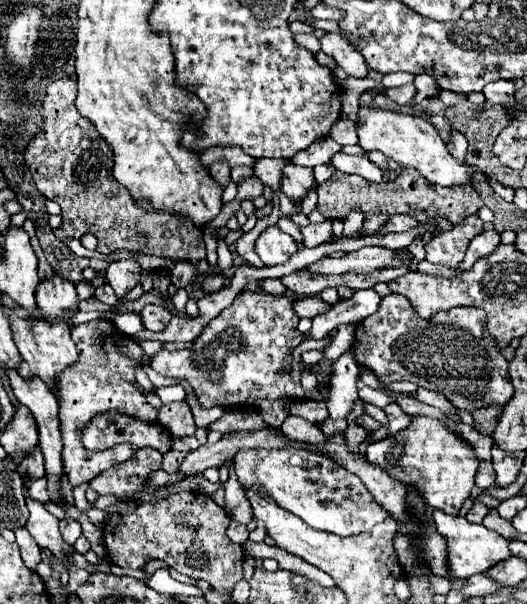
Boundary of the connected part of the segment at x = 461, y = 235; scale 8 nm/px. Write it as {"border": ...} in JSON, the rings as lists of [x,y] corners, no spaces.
{"border":[[[477,213],[469,215],[467,219],[463,219],[463,223],[453,225],[451,231],[435,235],[429,241],[429,245],[425,247],[427,261],[441,263],[447,267],[457,267],[465,257],[469,241],[481,231],[483,231],[483,221],[479,219],[479,215]]]}

